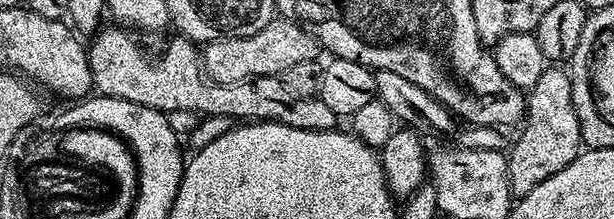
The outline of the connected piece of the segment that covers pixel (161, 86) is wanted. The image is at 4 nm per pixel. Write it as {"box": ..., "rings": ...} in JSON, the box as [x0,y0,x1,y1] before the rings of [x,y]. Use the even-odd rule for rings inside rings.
{"box":[88,27,340,131],"rings":[[[114,27],[118,29],[102,29],[94,37],[94,42],[89,42],[88,52],[90,54],[90,70],[92,71],[92,79],[94,80],[94,89],[97,90],[101,96],[115,97],[116,99],[128,99],[132,103],[140,103],[144,107],[152,107],[153,109],[159,109],[160,112],[168,114],[172,111],[192,111],[199,115],[205,115],[207,117],[224,117],[227,119],[249,119],[251,122],[256,121],[279,121],[285,125],[291,125],[292,127],[300,127],[300,131],[328,131],[335,128],[339,124],[340,118],[337,113],[333,113],[326,104],[322,102],[322,98],[315,95],[313,97],[300,97],[295,99],[291,94],[282,86],[281,76],[277,77],[253,77],[251,81],[237,81],[236,83],[228,83],[227,85],[221,85],[215,81],[211,81],[206,75],[205,69],[202,68],[202,55],[199,46],[195,42],[188,40],[181,35],[174,35],[174,38],[166,45],[166,50],[155,59],[152,54],[145,53],[142,50],[142,45],[137,41],[135,34],[126,27]]]}

